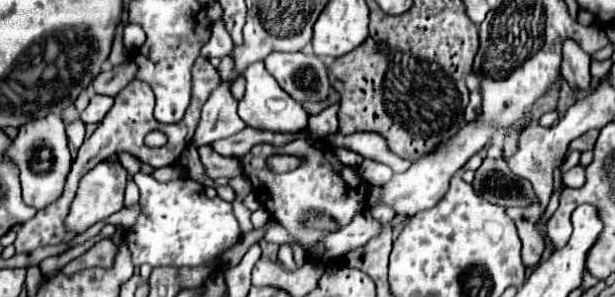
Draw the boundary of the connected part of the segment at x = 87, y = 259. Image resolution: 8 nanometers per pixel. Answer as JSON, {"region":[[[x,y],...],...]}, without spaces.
{"region":[[[102,240],[98,242],[92,250],[88,250],[86,254],[82,254],[80,258],[68,262],[62,272],[64,274],[76,274],[78,270],[86,270],[92,266],[112,266],[114,262],[114,244],[110,240]]]}

